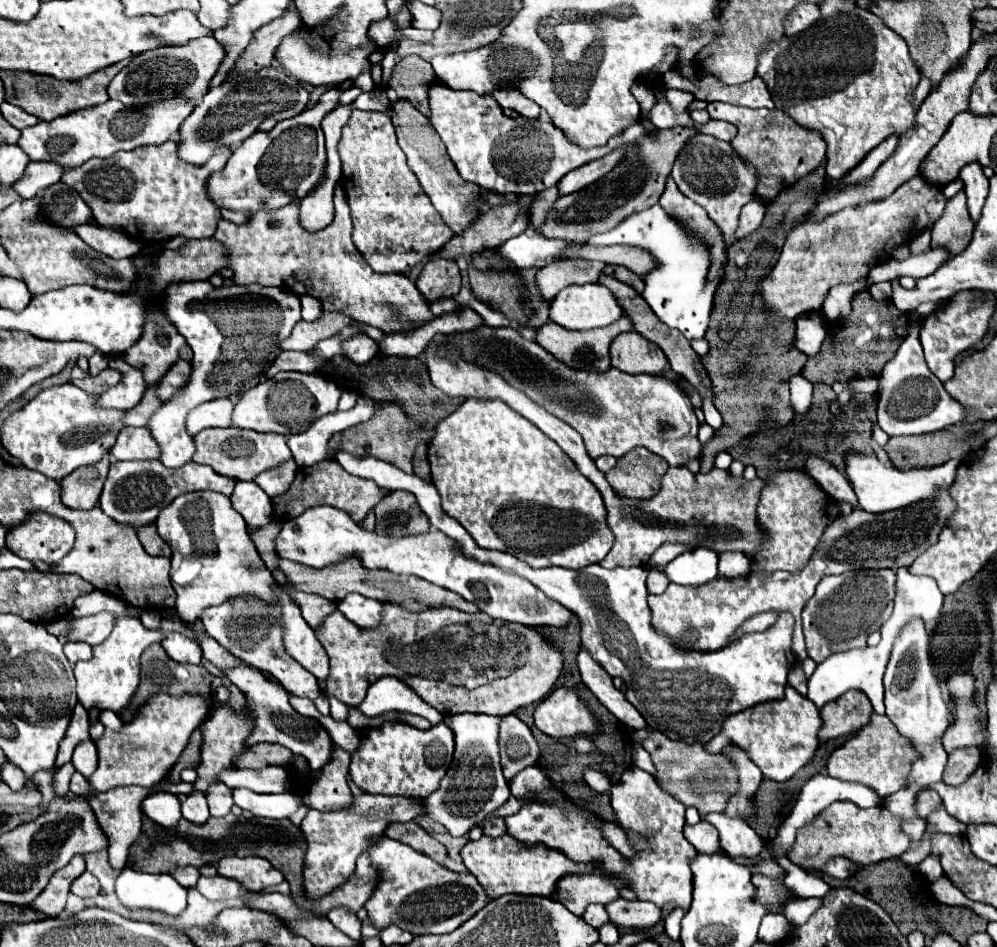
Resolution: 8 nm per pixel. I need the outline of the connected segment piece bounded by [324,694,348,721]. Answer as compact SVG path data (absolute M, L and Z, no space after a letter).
M329 694L324 695L329 700L331 717L336 721L347 721L348 707L336 698L333 698L333 696L329 696Z

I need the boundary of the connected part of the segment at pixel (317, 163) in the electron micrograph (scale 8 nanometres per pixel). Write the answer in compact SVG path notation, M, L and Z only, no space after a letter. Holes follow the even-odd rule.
M327 90L315 108L301 112L295 118L281 120L271 132L255 132L249 140L243 140L241 146L233 150L233 156L227 160L221 172L209 176L209 198L217 208L239 210L239 212L257 212L259 208L273 210L273 192L283 192L291 202L305 198L325 176L325 138L321 130L321 120L333 108L339 106L339 90ZM297 172L311 172L299 176Z

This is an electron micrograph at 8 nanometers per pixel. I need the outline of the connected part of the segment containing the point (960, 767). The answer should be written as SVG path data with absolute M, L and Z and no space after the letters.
M957 748L949 754L949 762L943 774L943 782L957 786L969 778L969 774L979 766L981 750L979 748Z

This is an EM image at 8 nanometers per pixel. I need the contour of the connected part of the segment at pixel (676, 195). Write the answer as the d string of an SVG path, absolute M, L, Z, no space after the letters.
M667 180L665 192L659 200L659 204L673 214L675 218L679 218L681 222L687 224L689 230L699 232L707 244L711 246L711 272L709 272L709 280L715 278L721 262L723 262L723 240L719 234L719 228L713 224L713 220L709 220L707 212L695 204L693 200L689 200L687 196L681 196L681 192L677 192L677 186L673 184L673 180Z

